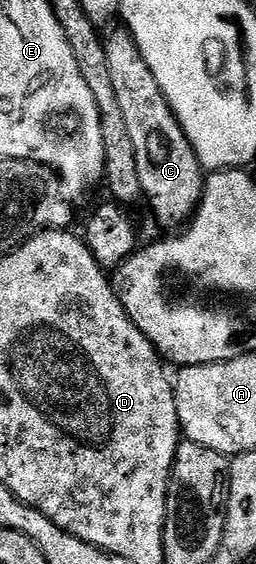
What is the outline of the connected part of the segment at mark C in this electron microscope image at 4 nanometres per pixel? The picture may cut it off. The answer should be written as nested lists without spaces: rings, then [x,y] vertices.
[[[118,28],[106,39],[107,55],[109,56],[109,72],[113,79],[113,89],[117,91],[117,104],[121,104],[121,116],[125,116],[125,128],[129,128],[129,140],[133,140],[133,152],[137,156],[137,176],[141,180],[141,188],[146,205],[151,205],[155,218],[163,226],[175,226],[171,228],[183,228],[190,223],[195,216],[195,209],[203,198],[205,185],[205,171],[199,163],[199,156],[191,146],[191,141],[185,136],[181,124],[176,120],[167,102],[167,97],[161,90],[161,84],[157,84],[157,76],[145,64],[137,44],[133,40],[131,31],[126,28]]]

